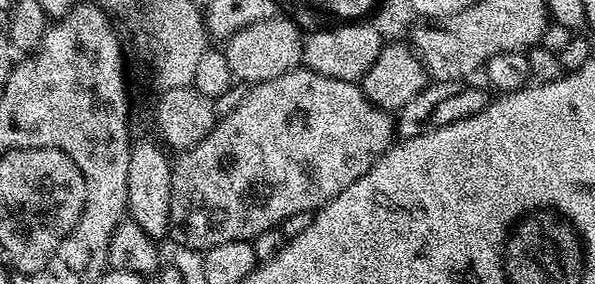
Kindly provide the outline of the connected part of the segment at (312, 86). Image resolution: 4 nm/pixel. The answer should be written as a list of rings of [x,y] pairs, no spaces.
[[[297,68],[286,72],[282,76],[274,76],[274,80],[266,80],[265,82],[257,82],[251,87],[246,96],[246,100],[242,100],[242,104],[238,104],[238,108],[234,108],[234,112],[223,115],[217,121],[216,127],[210,132],[210,136],[206,136],[206,140],[202,140],[198,145],[192,150],[185,150],[179,155],[180,159],[175,159],[172,162],[172,183],[170,184],[170,224],[172,229],[170,231],[170,238],[176,246],[185,246],[186,248],[196,249],[196,250],[209,250],[214,248],[214,244],[226,244],[226,240],[242,240],[247,242],[251,239],[257,238],[262,232],[267,230],[274,230],[283,227],[284,222],[290,216],[295,216],[298,212],[315,212],[320,209],[321,206],[325,206],[328,201],[334,196],[338,196],[338,192],[342,192],[346,188],[350,188],[350,184],[354,184],[354,180],[358,180],[364,173],[366,173],[378,159],[380,159],[384,153],[388,150],[388,147],[393,145],[394,142],[394,118],[391,113],[382,108],[378,108],[374,105],[369,98],[364,95],[363,89],[355,82],[347,82],[346,80],[334,80],[330,76],[322,76],[318,72],[307,68]]]

